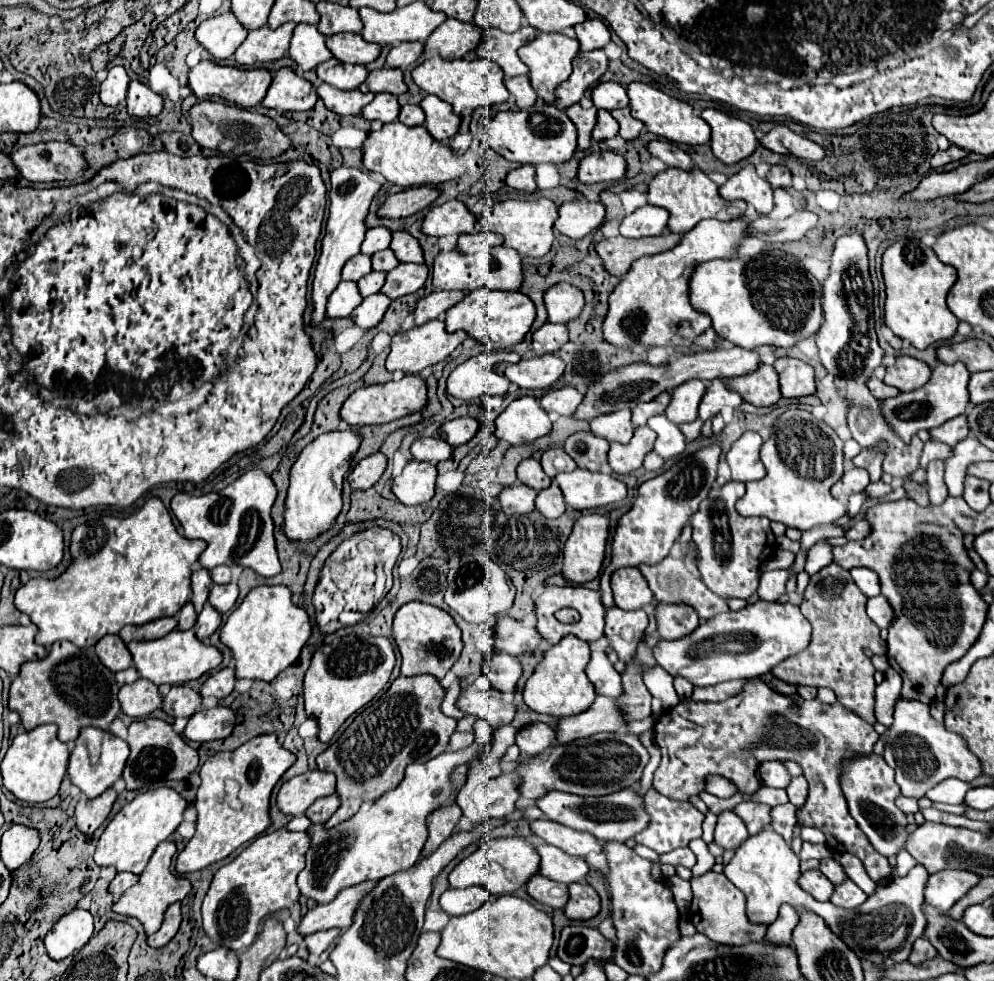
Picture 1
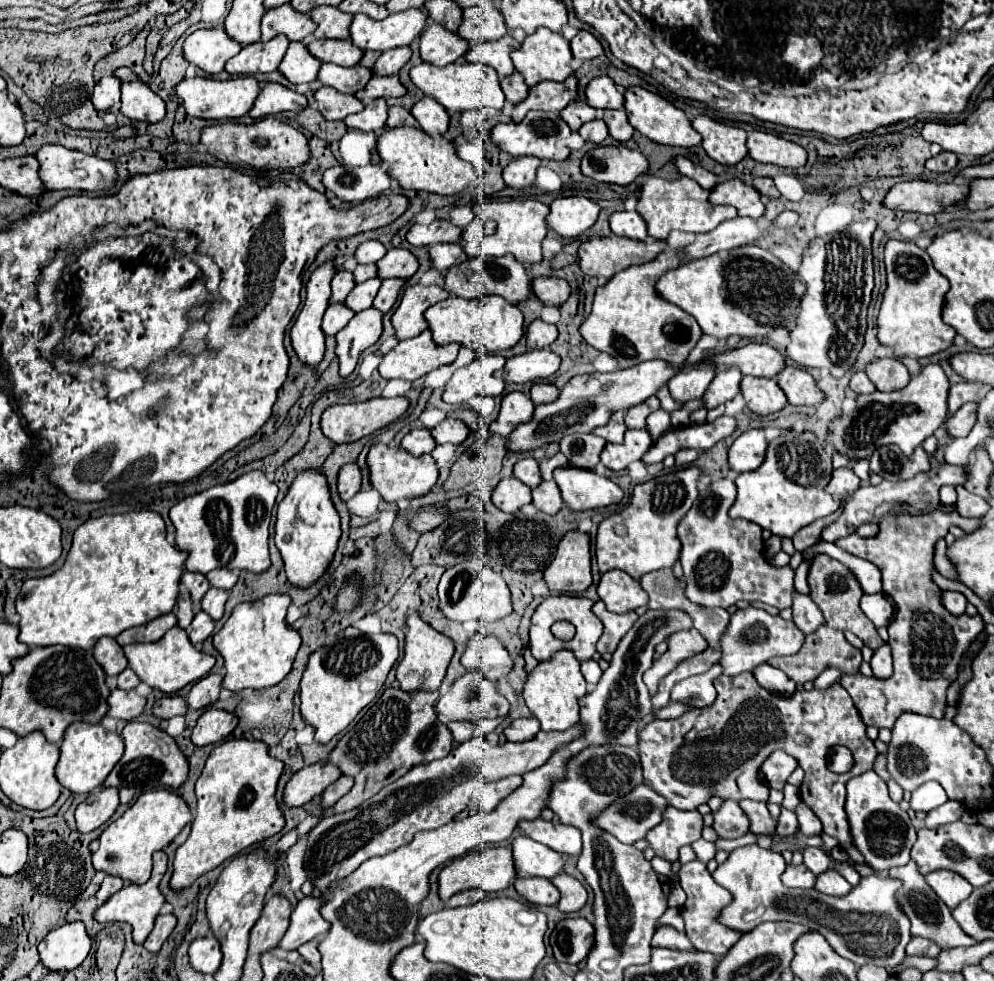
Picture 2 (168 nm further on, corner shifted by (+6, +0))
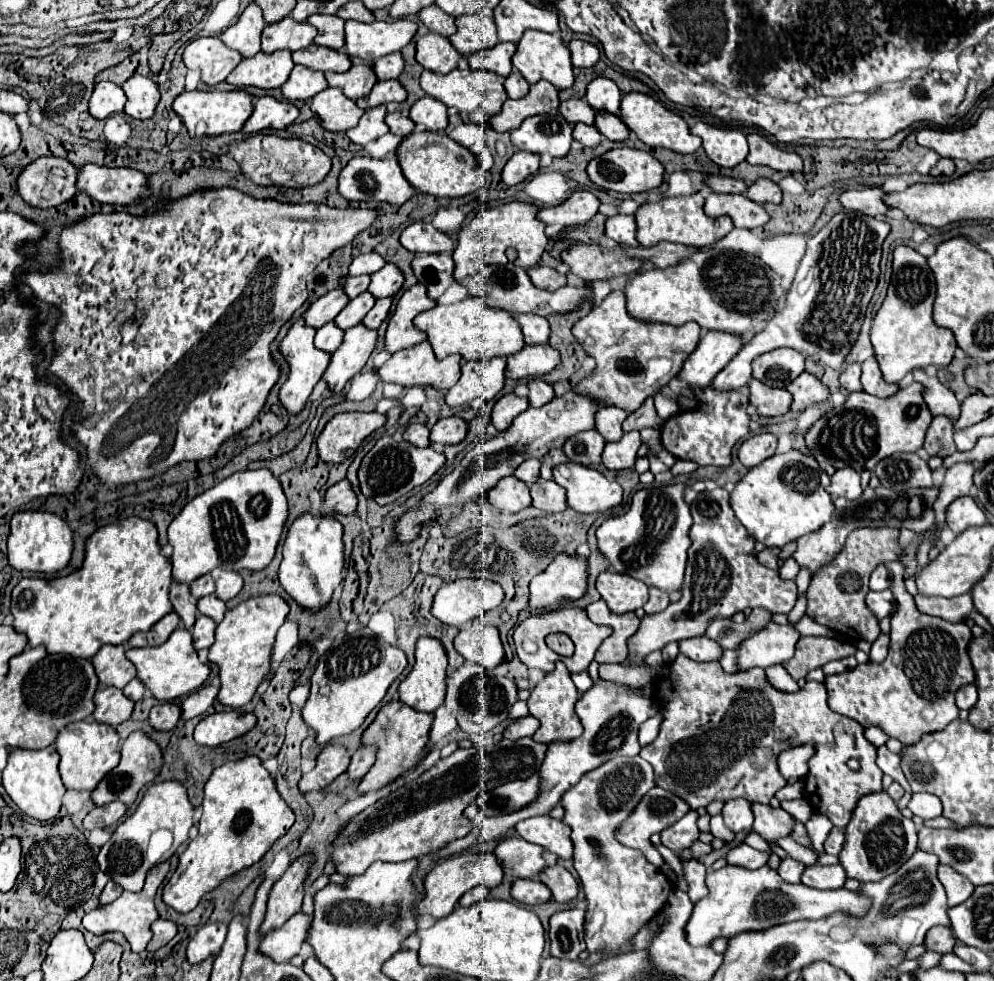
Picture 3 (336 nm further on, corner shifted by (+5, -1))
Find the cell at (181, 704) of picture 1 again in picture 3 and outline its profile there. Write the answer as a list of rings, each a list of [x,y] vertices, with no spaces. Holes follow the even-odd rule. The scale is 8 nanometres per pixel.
[[[159,703],[149,713],[149,725],[157,731],[171,731],[181,717],[177,703]]]

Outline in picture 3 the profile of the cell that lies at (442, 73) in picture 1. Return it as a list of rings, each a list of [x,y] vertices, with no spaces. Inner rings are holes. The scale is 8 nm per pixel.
[[[453,69],[447,75],[423,71],[421,75],[421,89],[431,95],[433,99],[439,99],[447,107],[457,107],[459,113],[473,113],[477,109],[483,109],[487,113],[499,113],[503,101],[507,99],[507,93],[501,85],[501,79],[491,71],[473,71],[473,69]]]

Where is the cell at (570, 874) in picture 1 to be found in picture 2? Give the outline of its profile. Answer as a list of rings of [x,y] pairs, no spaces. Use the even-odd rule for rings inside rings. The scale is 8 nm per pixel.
[[[518,836],[512,842],[512,854],[516,862],[516,872],[520,878],[540,876],[552,880],[564,870],[564,856],[546,848],[546,844],[538,844],[528,836]]]

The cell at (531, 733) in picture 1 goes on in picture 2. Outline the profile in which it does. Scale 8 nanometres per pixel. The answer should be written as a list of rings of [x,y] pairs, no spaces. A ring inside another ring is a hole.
[[[518,718],[510,726],[504,728],[504,736],[510,742],[522,742],[522,740],[532,740],[540,732],[540,724],[536,718]]]

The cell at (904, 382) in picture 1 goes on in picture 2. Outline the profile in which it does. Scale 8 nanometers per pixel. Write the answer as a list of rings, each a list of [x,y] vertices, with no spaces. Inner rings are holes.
[[[880,358],[866,366],[866,376],[874,382],[874,386],[882,392],[900,390],[910,382],[908,368],[894,358]]]

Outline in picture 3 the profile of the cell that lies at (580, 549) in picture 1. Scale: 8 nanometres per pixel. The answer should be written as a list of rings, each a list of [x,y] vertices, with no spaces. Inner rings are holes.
[[[559,553],[553,563],[529,583],[531,613],[555,611],[561,605],[585,595],[587,589],[587,561]]]

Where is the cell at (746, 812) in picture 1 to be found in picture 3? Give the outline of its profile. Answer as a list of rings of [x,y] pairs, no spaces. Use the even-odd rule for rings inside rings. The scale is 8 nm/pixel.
[[[753,805],[753,813],[755,813],[755,823],[753,829],[767,841],[775,841],[779,837],[791,835],[795,819],[783,811],[783,809],[773,809],[771,805]]]

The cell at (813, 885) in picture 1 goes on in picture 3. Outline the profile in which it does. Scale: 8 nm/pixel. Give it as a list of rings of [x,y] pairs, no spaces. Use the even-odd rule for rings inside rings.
[[[785,857],[785,859],[781,859],[781,865],[779,865],[777,873],[779,873],[787,883],[799,883],[803,869],[805,869],[803,863],[799,863],[799,861],[791,859],[791,857]]]

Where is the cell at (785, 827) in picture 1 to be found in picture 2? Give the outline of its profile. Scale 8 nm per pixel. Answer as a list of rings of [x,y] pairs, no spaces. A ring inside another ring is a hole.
[[[782,808],[782,814],[780,814],[778,826],[776,826],[776,834],[778,836],[790,836],[790,834],[796,832],[796,828],[798,828],[796,814],[790,812],[790,810],[786,810],[786,808]]]

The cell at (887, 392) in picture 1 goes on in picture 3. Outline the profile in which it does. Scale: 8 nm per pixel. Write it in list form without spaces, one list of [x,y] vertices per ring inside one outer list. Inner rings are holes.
[[[851,363],[851,365],[847,365],[843,371],[841,371],[841,377],[839,377],[839,381],[841,381],[841,385],[851,393],[851,391],[861,391],[861,381],[859,381],[859,377],[861,377],[861,365],[859,363]]]

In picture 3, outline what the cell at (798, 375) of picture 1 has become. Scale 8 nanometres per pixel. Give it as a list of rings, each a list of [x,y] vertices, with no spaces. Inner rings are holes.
[[[803,373],[787,385],[787,391],[793,395],[791,411],[803,411],[813,403],[821,403],[829,397],[829,389],[811,373]]]

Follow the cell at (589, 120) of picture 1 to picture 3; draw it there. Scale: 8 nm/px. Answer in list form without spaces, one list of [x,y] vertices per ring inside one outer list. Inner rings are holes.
[[[567,99],[559,105],[559,113],[569,121],[569,123],[587,123],[593,125],[595,121],[595,111],[585,103],[585,99]]]

